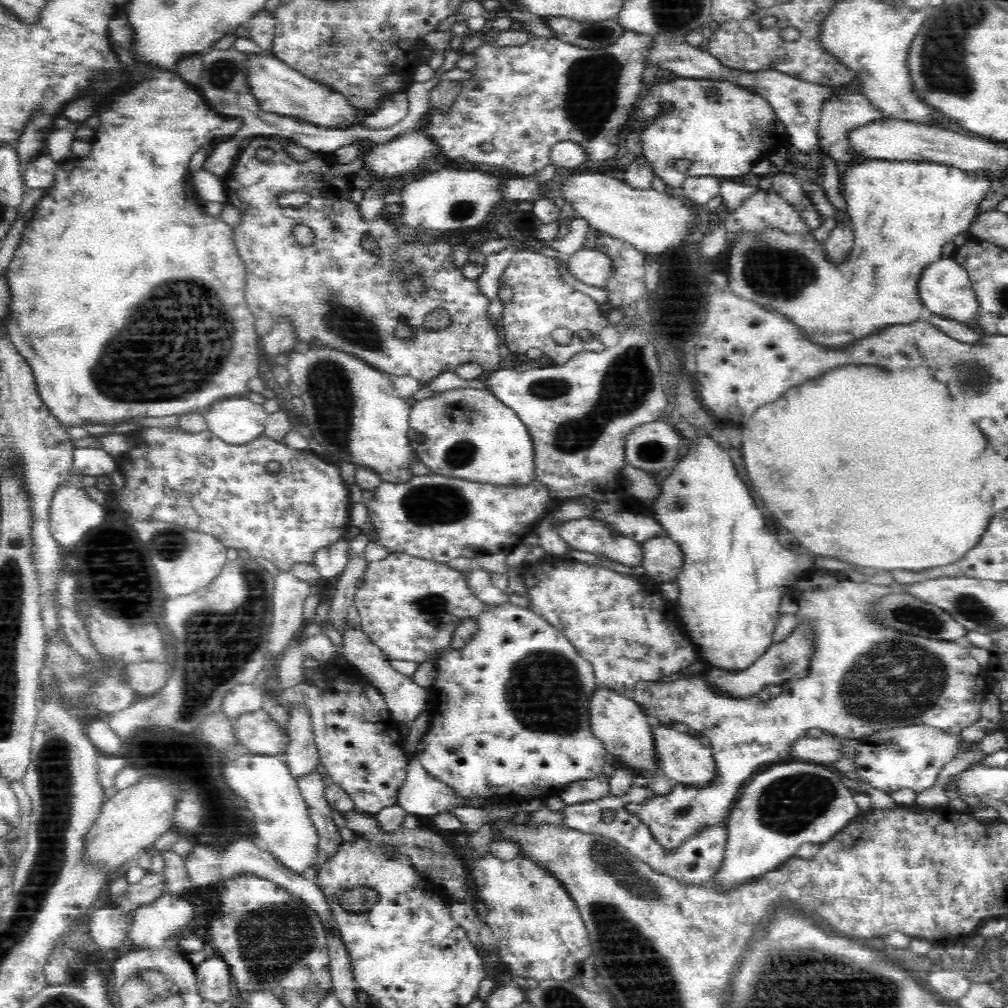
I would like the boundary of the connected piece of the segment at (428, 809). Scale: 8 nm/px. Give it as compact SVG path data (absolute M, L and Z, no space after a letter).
M411 756L406 760L406 778L403 787L400 789L397 804L404 807L408 813L417 816L419 819L427 819L440 813L453 813L456 808L476 808L476 810L508 810L510 807L520 806L524 803L523 798L510 796L483 796L483 794L458 794L455 786L438 780L432 776L417 759Z

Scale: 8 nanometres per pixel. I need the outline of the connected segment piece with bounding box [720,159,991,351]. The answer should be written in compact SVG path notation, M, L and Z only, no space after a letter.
M866 159L858 166L848 169L845 172L844 184L841 192L846 203L846 210L851 216L853 222L854 244L850 248L850 252L844 256L844 260L834 262L827 256L827 250L824 243L820 243L815 235L811 232L808 234L798 234L797 232L784 232L778 228L766 226L762 230L740 230L736 234L732 234L732 238L727 240L727 250L724 252L724 260L720 267L723 274L728 278L728 284L725 287L732 294L746 300L750 303L756 304L756 307L776 313L792 324L804 339L808 339L812 345L822 347L824 351L832 350L846 350L848 346L852 346L859 342L871 338L872 335L880 334L886 327L908 326L920 320L922 310L924 310L924 303L919 295L919 282L923 277L923 272L937 260L944 257L942 248L952 242L955 236L960 233L969 232L970 226L976 218L976 210L978 204L985 198L986 190L991 186L991 182L987 178L969 177L969 174L963 174L958 169L950 167L942 167L938 164L930 163L909 163L906 161L885 161L880 159Z

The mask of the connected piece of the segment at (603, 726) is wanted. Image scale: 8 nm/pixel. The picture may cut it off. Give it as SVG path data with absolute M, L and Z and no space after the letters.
M600 688L591 700L591 729L594 736L604 744L607 753L614 756L616 766L628 769L634 775L650 776L655 780L664 778L654 728L646 721L646 714L639 704L611 689Z

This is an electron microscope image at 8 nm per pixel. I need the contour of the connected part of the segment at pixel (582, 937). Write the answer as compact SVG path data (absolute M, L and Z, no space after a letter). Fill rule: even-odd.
M488 852L478 862L469 862L469 865L475 882L473 890L480 903L484 922L496 940L498 962L504 964L513 977L534 978L538 982L570 981L570 978L576 977L582 968L582 962L593 955L593 950L582 915L562 883L524 857L500 861Z

